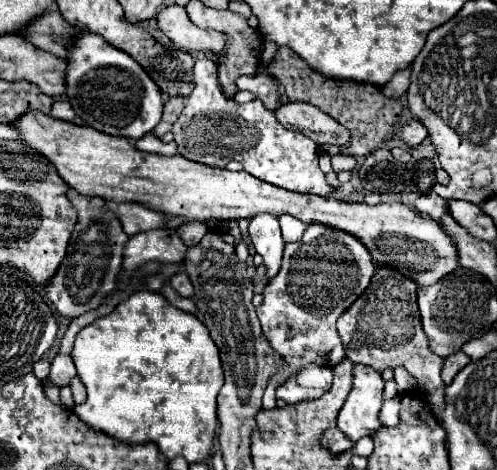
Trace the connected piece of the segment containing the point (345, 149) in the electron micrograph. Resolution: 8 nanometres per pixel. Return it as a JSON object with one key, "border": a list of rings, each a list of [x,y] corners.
{"border":[[[280,48],[274,62],[268,66],[258,66],[256,74],[266,72],[284,86],[288,100],[296,102],[310,102],[314,106],[318,106],[322,112],[330,114],[336,122],[340,122],[342,126],[346,126],[350,130],[350,140],[348,144],[340,146],[340,154],[342,156],[354,156],[354,158],[362,158],[368,156],[370,152],[374,152],[380,144],[388,142],[394,138],[394,130],[400,124],[400,116],[402,116],[402,102],[388,98],[380,86],[376,84],[364,84],[364,82],[354,82],[354,80],[334,80],[334,78],[326,78],[320,72],[312,70],[296,52],[292,52],[290,48]]]}

